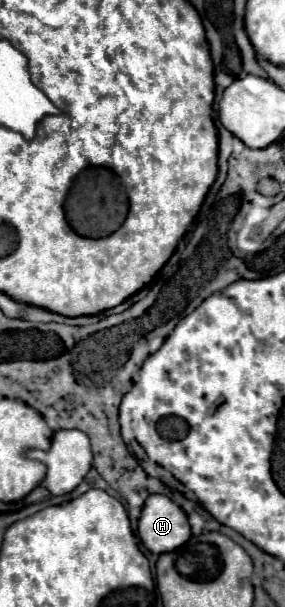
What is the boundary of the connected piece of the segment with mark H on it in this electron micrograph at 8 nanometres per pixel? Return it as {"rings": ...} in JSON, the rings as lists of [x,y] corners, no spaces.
{"rings":[[[150,494],[138,520],[138,534],[150,552],[162,554],[190,538],[190,524],[184,510],[168,496]]]}

